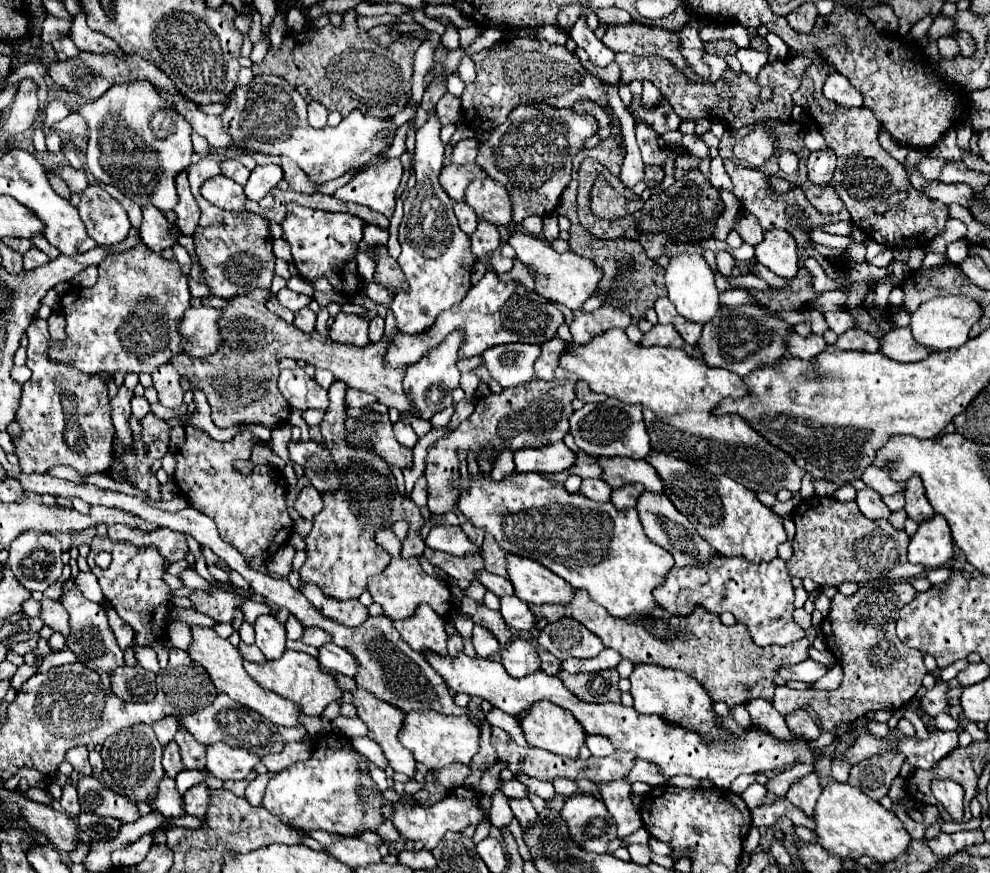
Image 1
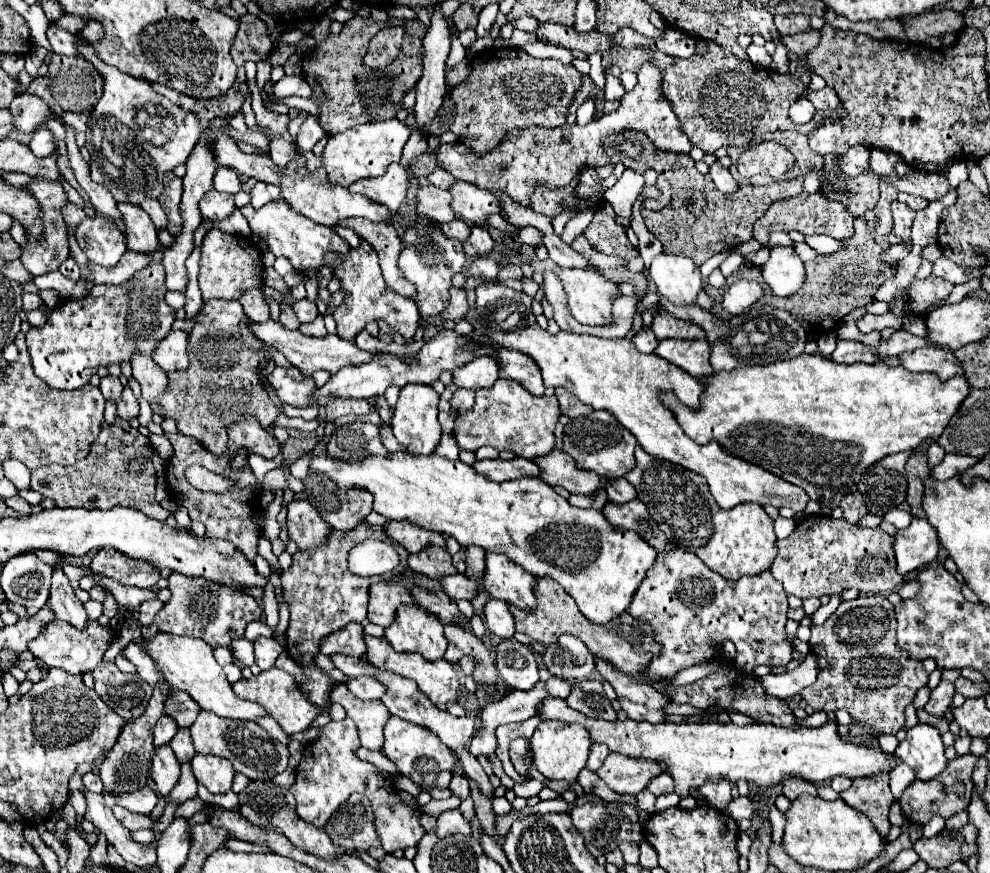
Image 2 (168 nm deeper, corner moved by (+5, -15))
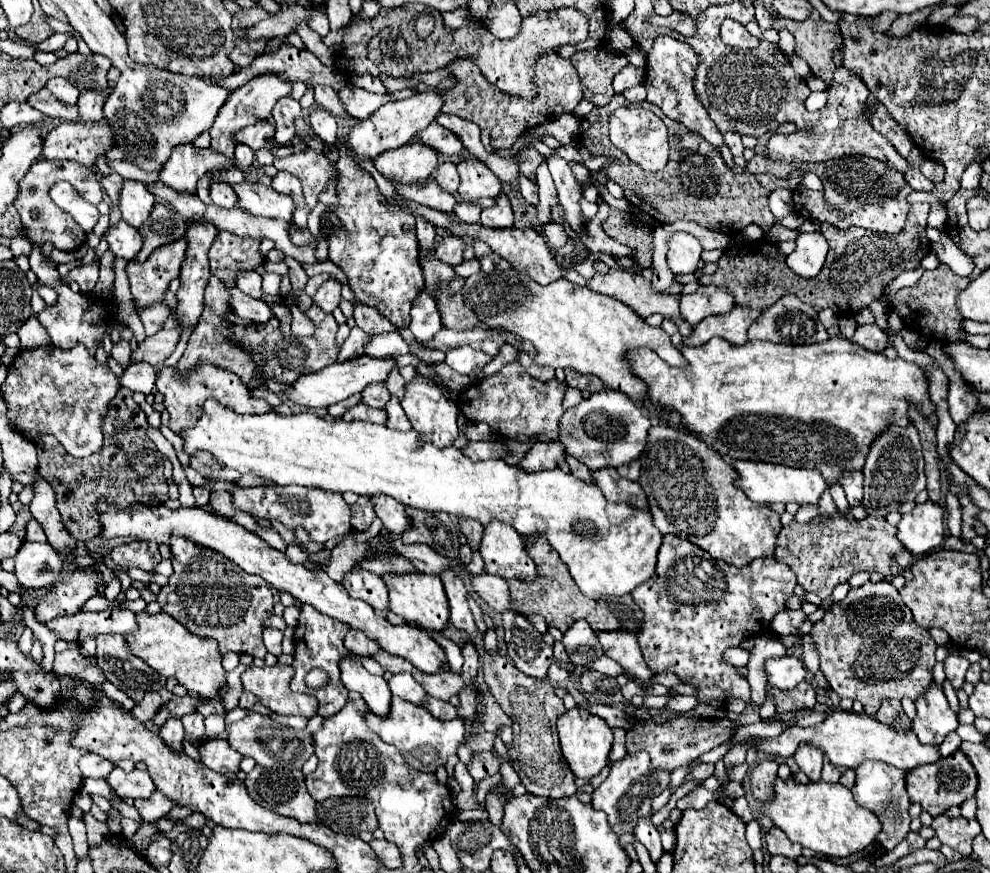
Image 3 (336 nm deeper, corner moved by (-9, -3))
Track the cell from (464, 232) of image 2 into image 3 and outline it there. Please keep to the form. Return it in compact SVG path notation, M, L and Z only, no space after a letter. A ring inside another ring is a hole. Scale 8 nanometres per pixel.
M461 202L455 206L455 214L459 216L461 222L467 222L467 224L477 224L479 222L479 214L481 214L481 208L477 204L469 204L469 202Z

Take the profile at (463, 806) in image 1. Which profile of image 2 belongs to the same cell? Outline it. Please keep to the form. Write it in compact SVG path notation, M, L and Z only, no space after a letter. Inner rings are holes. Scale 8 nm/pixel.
M345 718L341 722L329 722L321 728L319 738L305 748L303 760L297 766L297 778L289 788L289 792L295 796L297 816L301 816L301 820L305 820L307 824L323 830L327 820L339 806L353 792L361 792L371 800L375 812L375 826L381 844L389 854L399 848L417 846L423 836L423 828L419 826L421 812L413 812L407 804L397 802L397 796L391 794L391 782L385 780L381 776L383 772L379 772L373 764L361 762L353 754L355 748L359 748L359 736L351 718Z

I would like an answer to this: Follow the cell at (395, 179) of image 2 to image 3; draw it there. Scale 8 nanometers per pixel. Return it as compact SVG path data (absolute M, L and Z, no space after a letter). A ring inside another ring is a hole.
M421 142L405 144L395 152L385 152L373 160L375 168L387 178L397 180L401 184L423 182L433 174L439 164L439 154L435 148L427 148Z

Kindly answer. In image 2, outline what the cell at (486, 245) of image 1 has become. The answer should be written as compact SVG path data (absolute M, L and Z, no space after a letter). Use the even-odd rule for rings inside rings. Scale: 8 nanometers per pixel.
M473 226L471 236L463 242L463 250L469 258L475 256L487 256L493 250L493 238L483 226Z

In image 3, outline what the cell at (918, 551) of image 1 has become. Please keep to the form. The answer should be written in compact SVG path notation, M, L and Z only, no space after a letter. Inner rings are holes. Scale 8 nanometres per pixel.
M935 502L917 504L897 524L897 538L913 554L923 556L943 542L943 508Z

